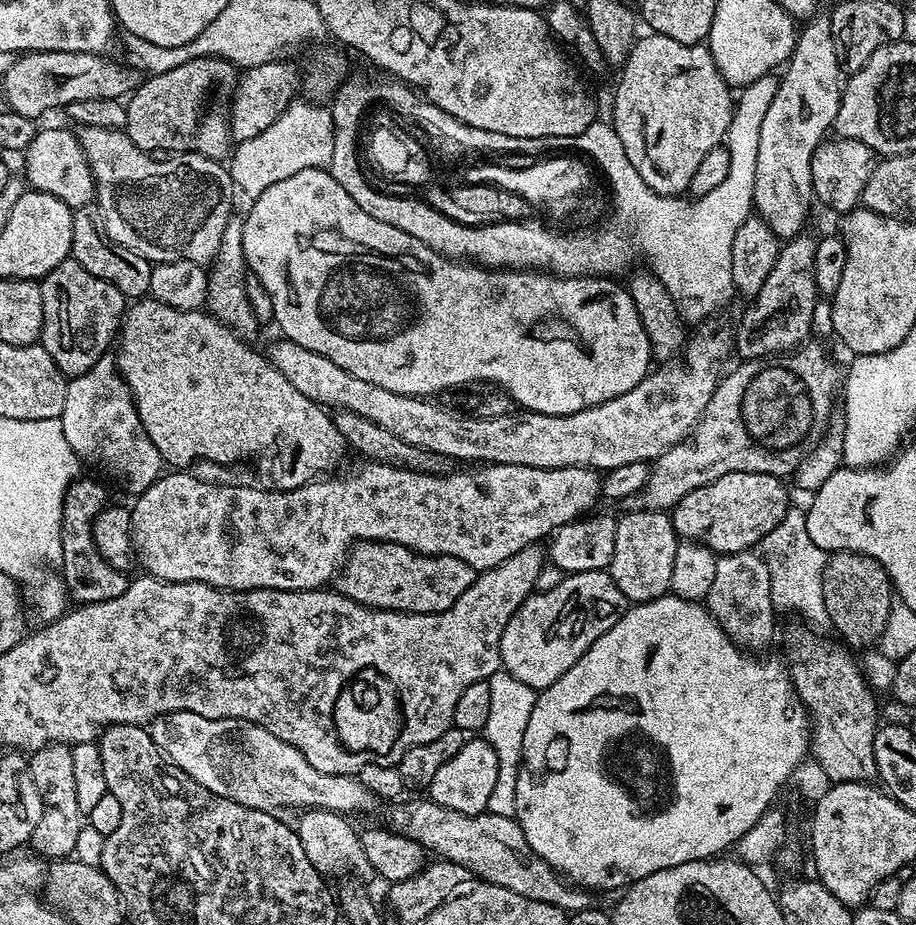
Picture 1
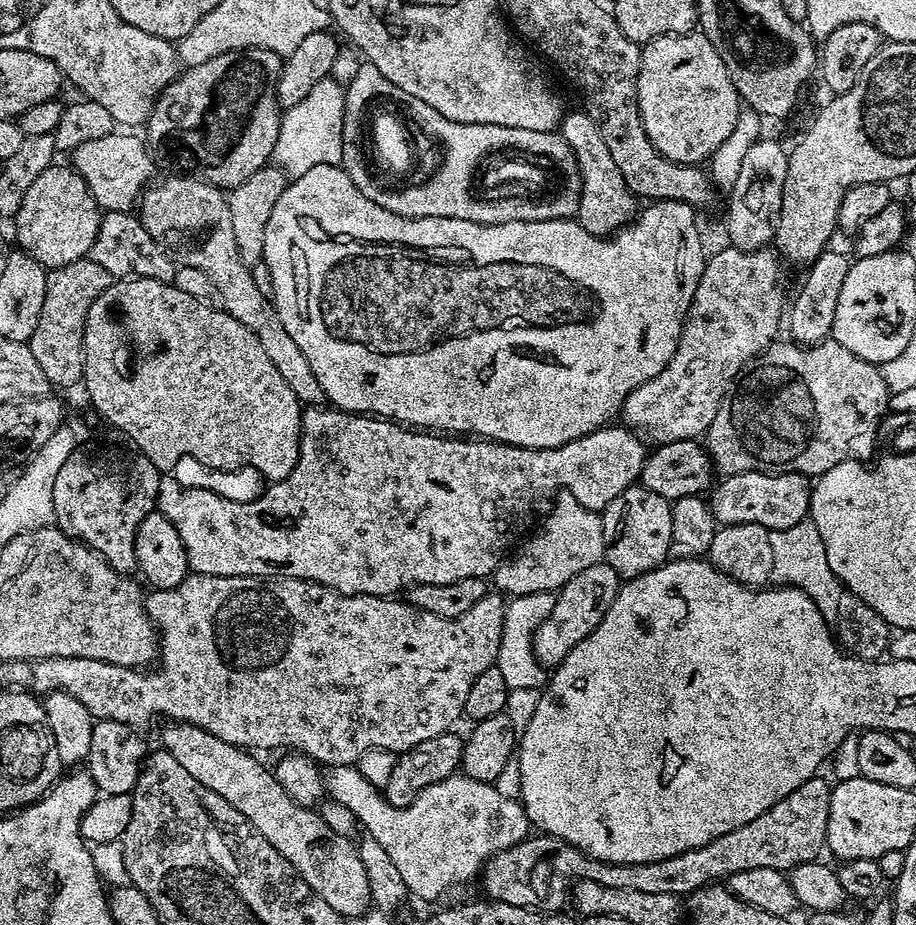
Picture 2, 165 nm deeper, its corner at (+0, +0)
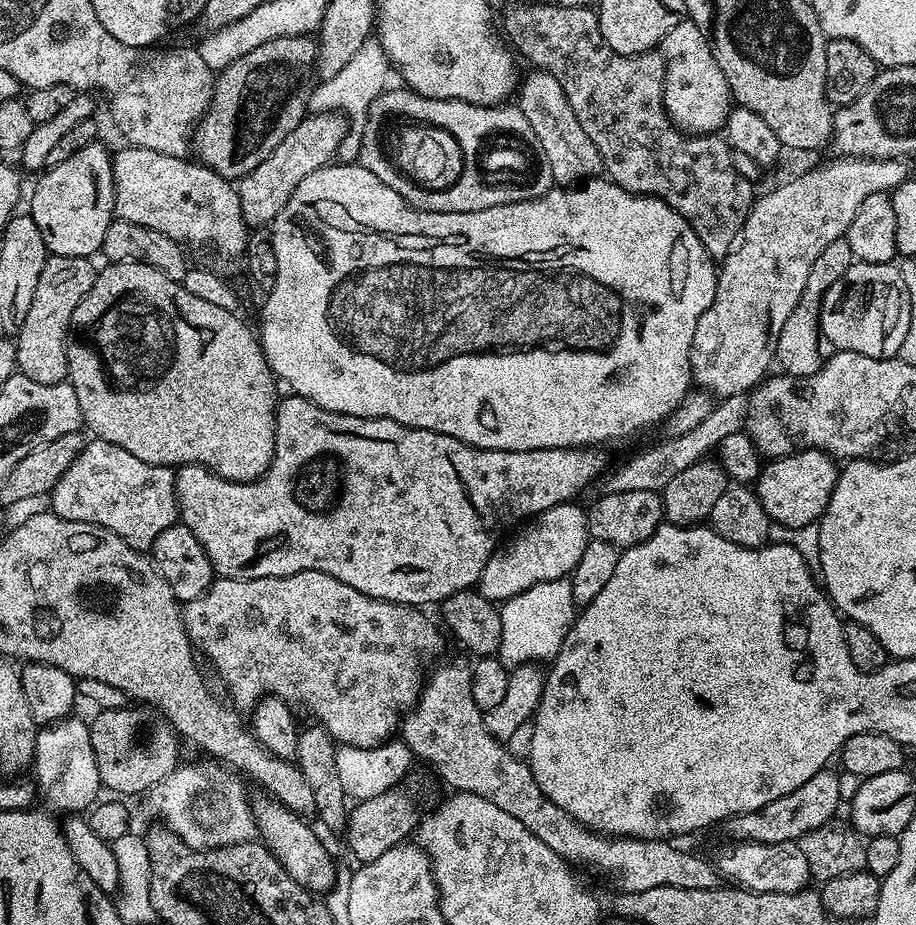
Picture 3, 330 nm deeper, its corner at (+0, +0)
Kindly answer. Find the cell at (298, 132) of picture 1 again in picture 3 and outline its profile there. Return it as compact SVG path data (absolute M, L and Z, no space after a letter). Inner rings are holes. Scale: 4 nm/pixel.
M370 38L365 42L354 58L346 62L330 79L319 81L310 91L308 96L308 109L312 112L345 112L348 117L348 132L344 142L340 144L337 159L341 163L355 163L359 159L361 150L362 130L366 120L366 112L370 102L384 93L392 91L403 85L400 73L391 64L388 56L379 41Z

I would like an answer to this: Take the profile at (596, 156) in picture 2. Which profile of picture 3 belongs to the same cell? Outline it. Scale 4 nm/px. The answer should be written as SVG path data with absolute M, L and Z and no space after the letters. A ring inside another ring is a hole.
M532 70L528 77L518 84L518 107L533 127L535 142L540 143L544 151L544 160L548 163L548 172L560 186L576 186L599 177L602 172L600 151L594 142L590 142L590 134L582 130L582 122L578 122L574 110L570 110L570 102L554 74L543 70Z

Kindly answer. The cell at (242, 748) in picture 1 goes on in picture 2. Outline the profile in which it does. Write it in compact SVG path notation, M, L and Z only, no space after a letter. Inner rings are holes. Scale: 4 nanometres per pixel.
M351 764L331 765L323 773L322 779L325 793L331 799L342 802L342 806L346 806L346 810L356 816L363 831L372 836L374 842L382 846L382 850L386 850L390 862L394 862L398 874L402 874L402 882L408 884L409 893L420 900L436 900L467 880L475 881L489 857L527 839L530 832L528 816L519 801L503 798L495 785L463 774L434 782L434 786L426 786L426 790L422 790L422 794L418 794L418 798L414 798L414 802L410 802L410 806L405 808L390 806L383 791L367 781L357 767Z

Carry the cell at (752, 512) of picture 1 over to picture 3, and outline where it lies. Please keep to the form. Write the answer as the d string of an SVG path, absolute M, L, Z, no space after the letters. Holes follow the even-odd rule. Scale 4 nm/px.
M807 448L765 463L754 482L754 491L769 521L782 528L803 528L807 524L817 523L824 515L830 494L834 494L837 475L838 464L833 457L819 448Z

